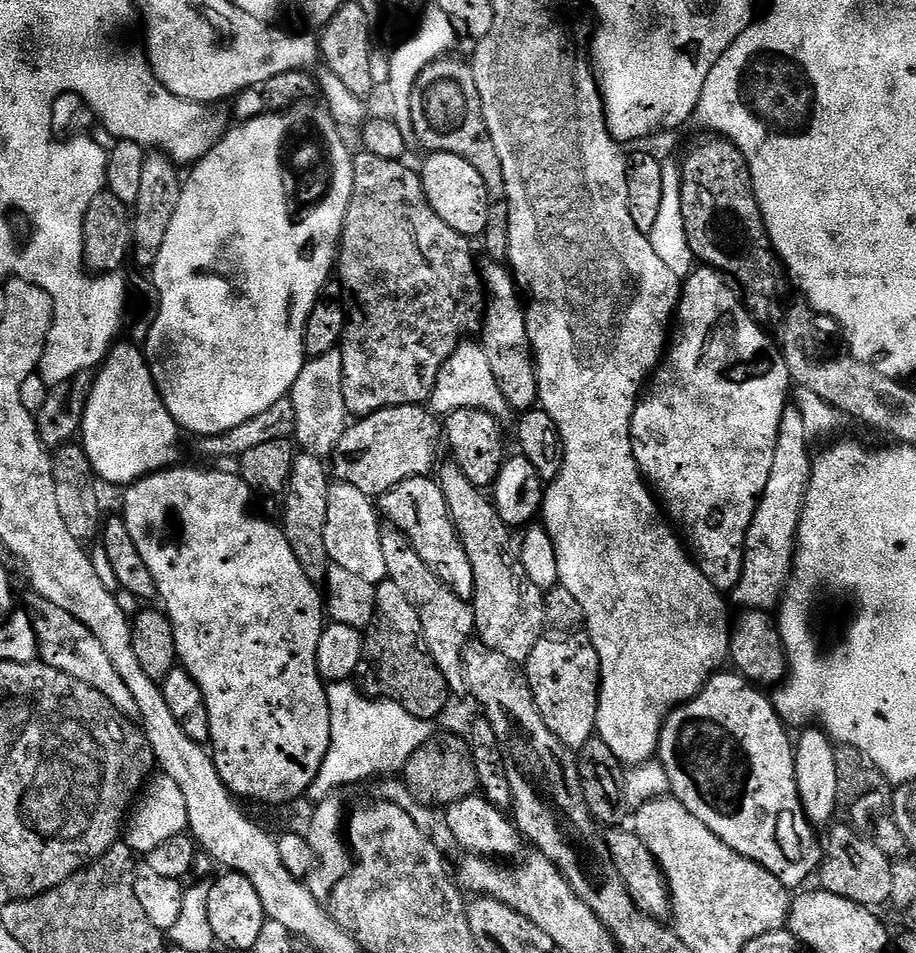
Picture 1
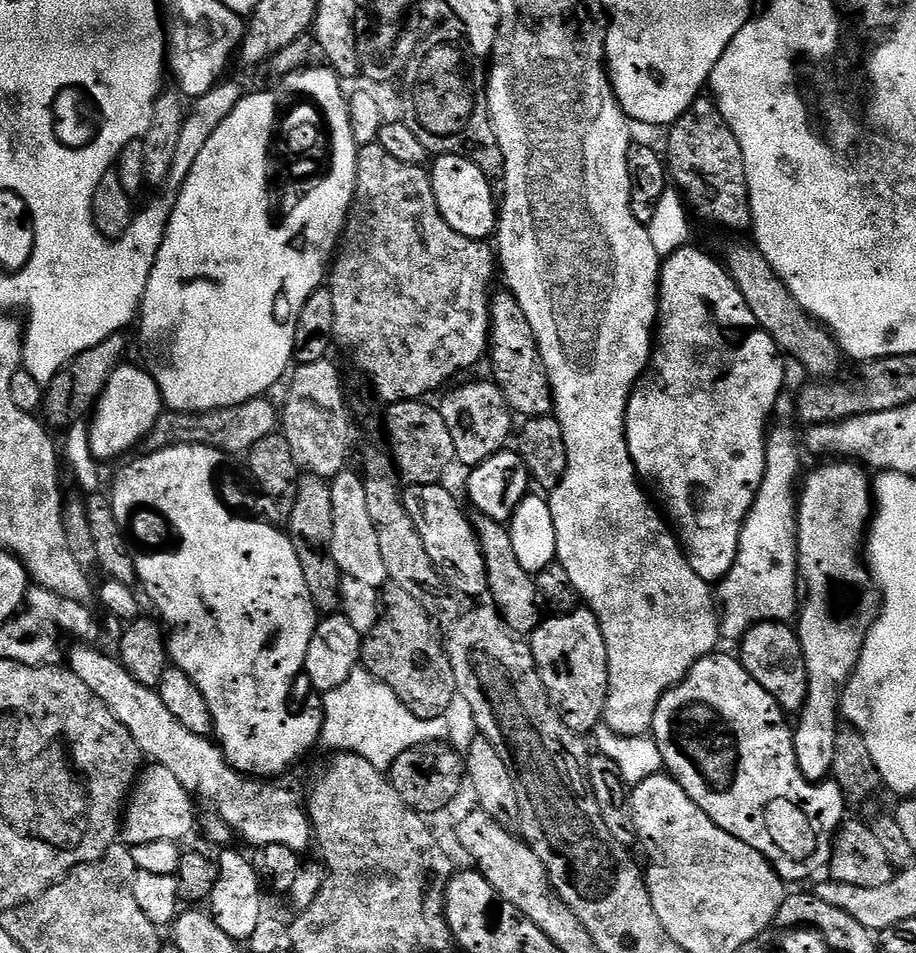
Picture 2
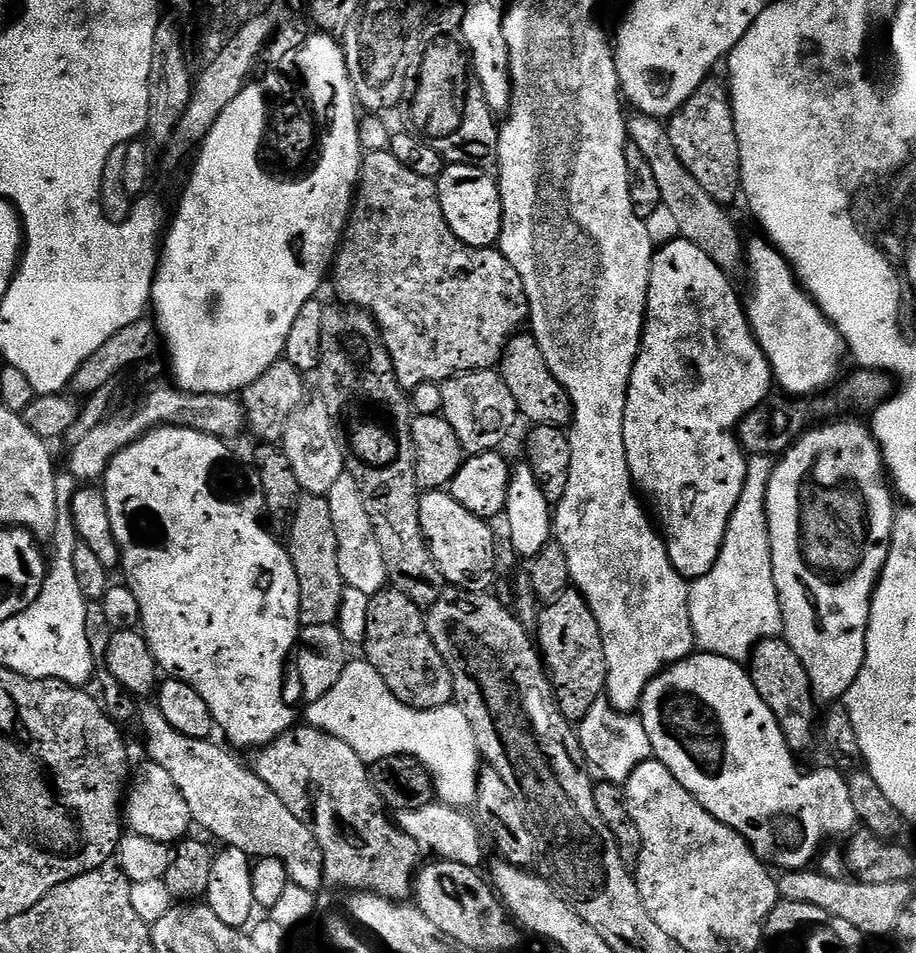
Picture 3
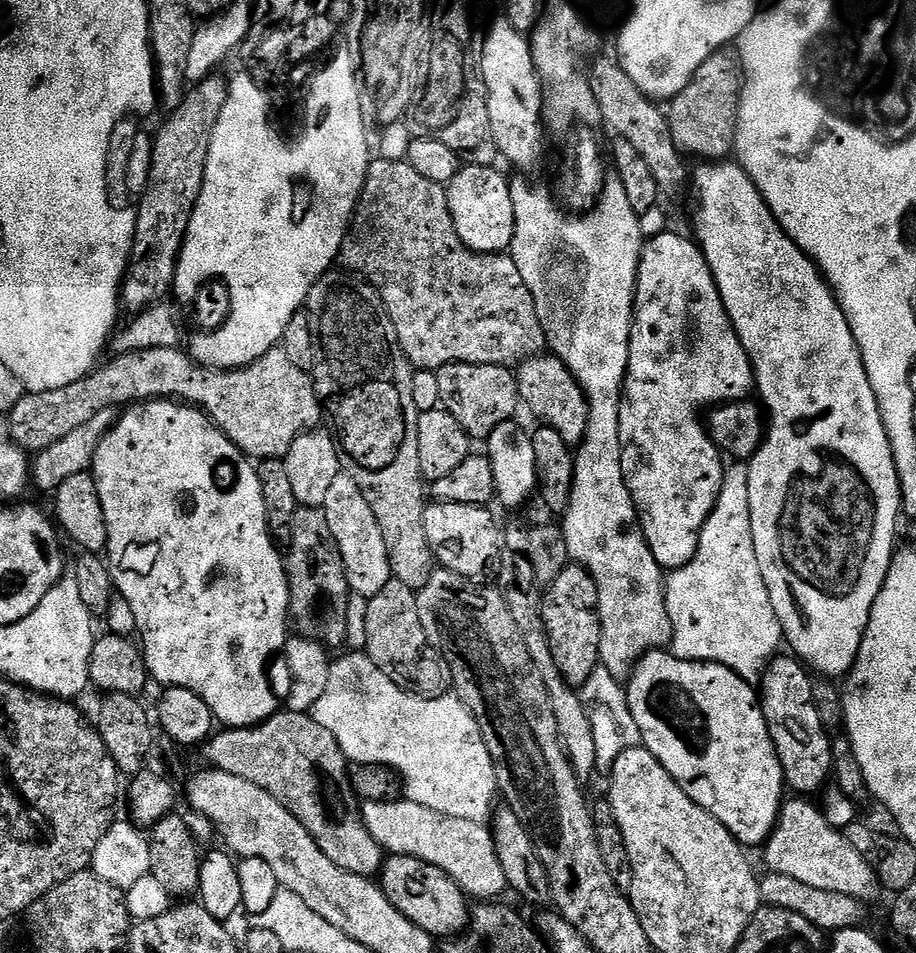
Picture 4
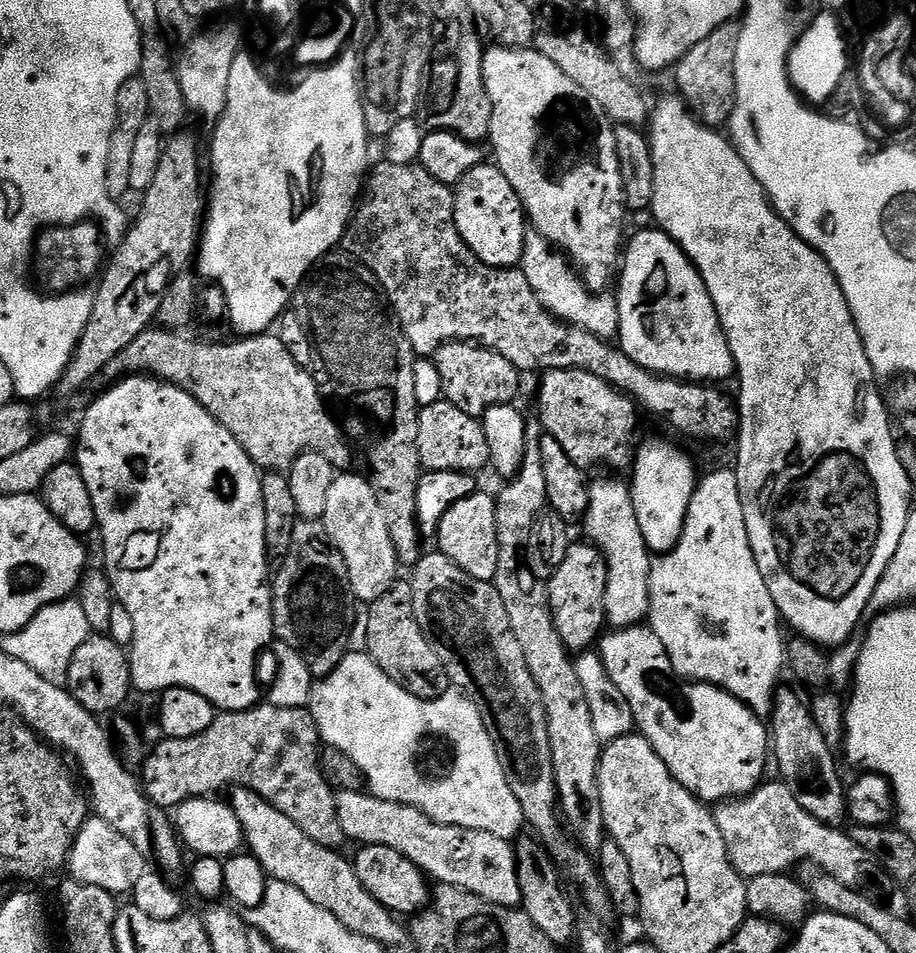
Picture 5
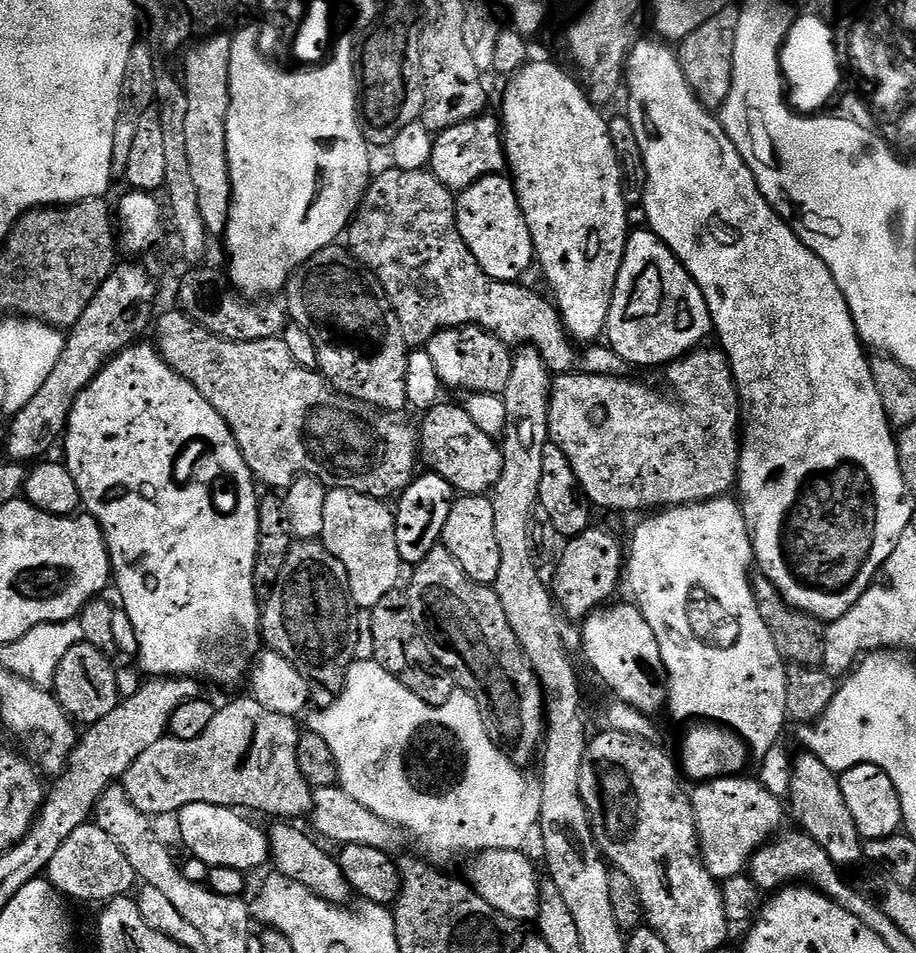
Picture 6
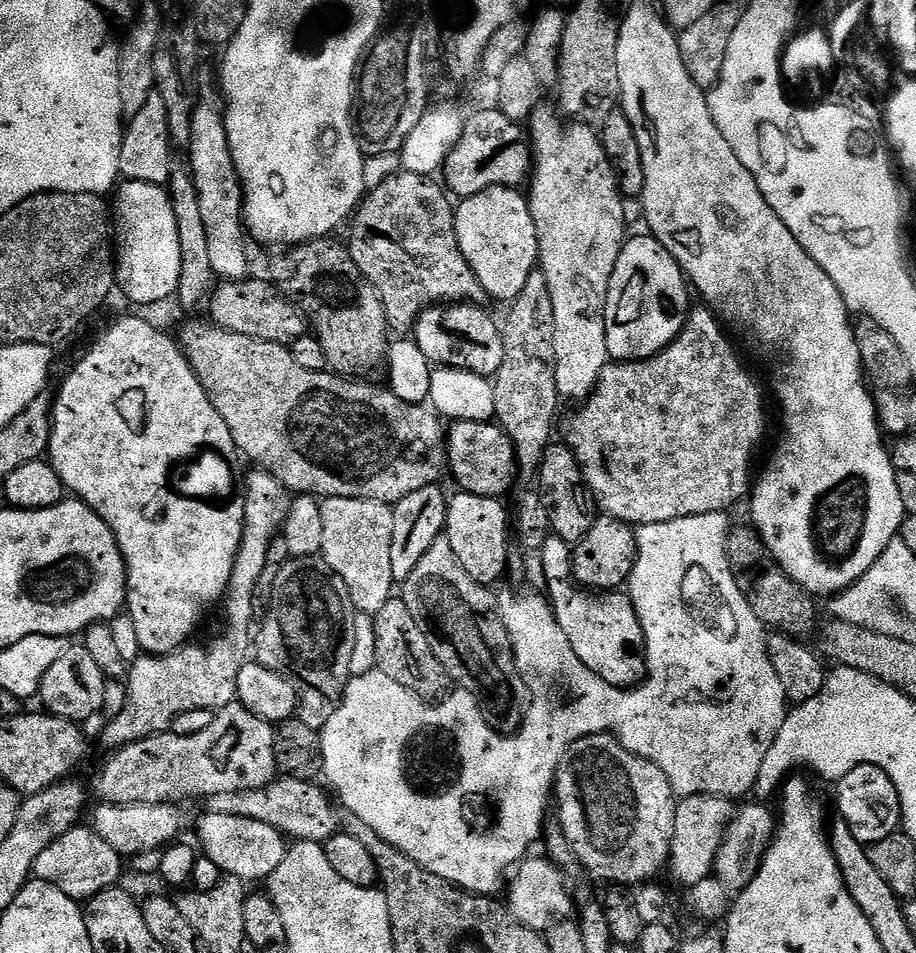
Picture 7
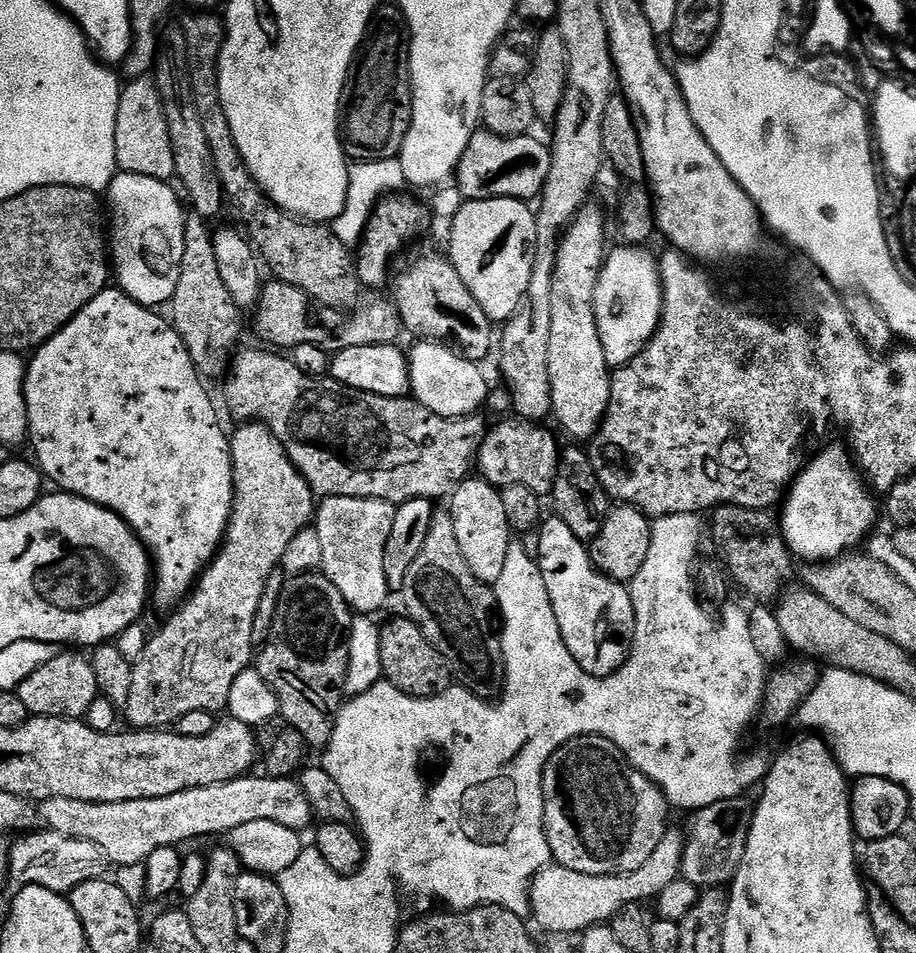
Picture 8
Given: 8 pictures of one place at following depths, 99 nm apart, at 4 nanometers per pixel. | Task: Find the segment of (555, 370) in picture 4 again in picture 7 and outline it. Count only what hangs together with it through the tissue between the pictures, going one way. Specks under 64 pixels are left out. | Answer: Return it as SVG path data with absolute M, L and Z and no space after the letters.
M693 307L689 311L688 322L678 334L678 338L670 342L670 346L663 348L658 355L645 360L609 362L602 370L596 388L588 395L588 399L577 407L580 409L577 410L576 416L568 420L568 429L565 430L563 439L576 456L584 481L587 482L592 496L596 499L597 509L603 515L613 516L633 526L657 524L678 518L690 518L698 514L727 513L728 508L734 507L743 496L745 499L749 495L750 485L754 480L754 472L753 476L751 472L752 455L755 454L756 447L764 436L764 396L760 393L755 378L744 369L739 354L732 349L732 344L728 341L729 333L722 327L721 321L717 319L711 308L699 307Z

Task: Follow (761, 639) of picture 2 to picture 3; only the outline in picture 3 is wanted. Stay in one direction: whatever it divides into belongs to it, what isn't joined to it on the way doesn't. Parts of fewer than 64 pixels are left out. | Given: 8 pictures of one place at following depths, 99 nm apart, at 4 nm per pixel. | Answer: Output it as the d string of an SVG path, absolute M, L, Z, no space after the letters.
M769 638L758 642L752 649L750 657L750 671L754 690L762 694L762 702L770 706L776 715L778 726L788 743L788 749L794 754L801 754L812 744L812 739L817 739L818 724L816 728L817 701L812 694L810 678L806 674L806 666L802 666L798 654L782 638Z

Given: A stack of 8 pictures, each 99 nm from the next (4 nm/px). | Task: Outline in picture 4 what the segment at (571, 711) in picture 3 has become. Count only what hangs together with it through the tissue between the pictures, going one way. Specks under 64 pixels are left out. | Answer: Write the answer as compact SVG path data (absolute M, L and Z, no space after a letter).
M568 563L543 593L540 613L548 632L550 650L562 678L572 688L580 690L590 674L600 664L600 611L598 588L581 564Z

